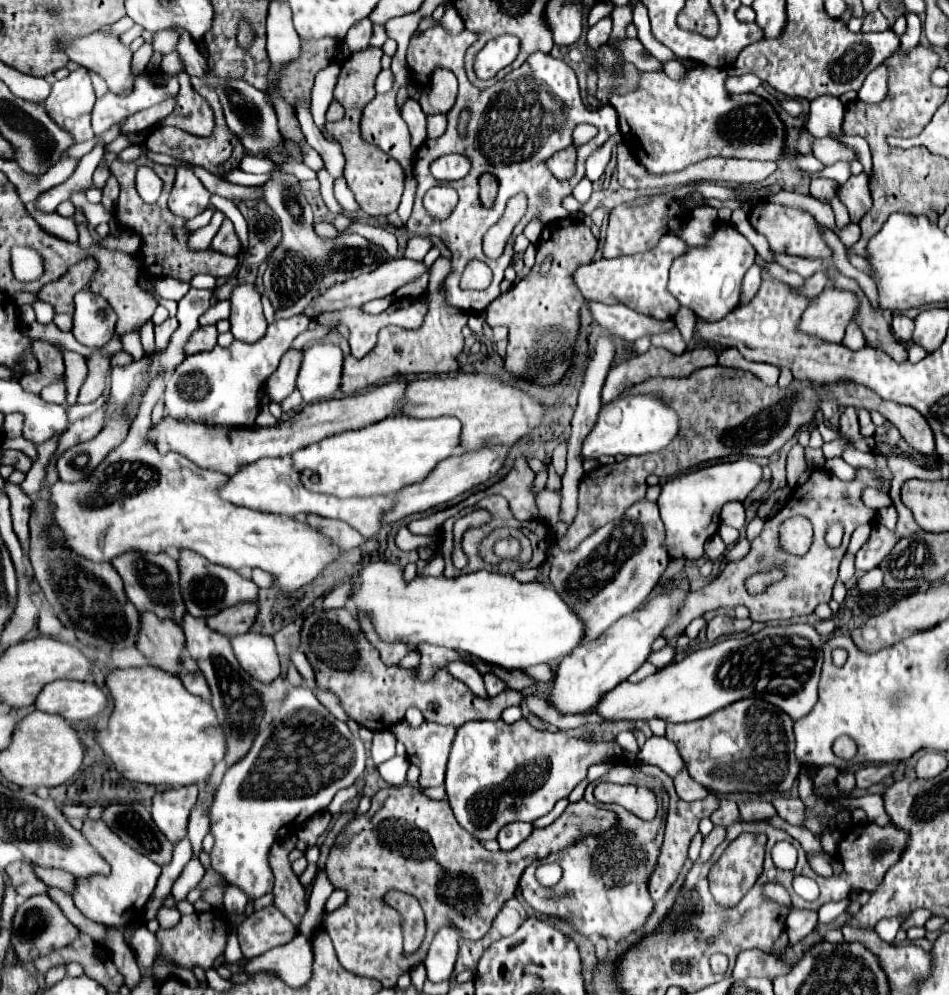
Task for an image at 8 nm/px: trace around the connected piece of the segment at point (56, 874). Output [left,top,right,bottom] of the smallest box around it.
[35,865,75,895]

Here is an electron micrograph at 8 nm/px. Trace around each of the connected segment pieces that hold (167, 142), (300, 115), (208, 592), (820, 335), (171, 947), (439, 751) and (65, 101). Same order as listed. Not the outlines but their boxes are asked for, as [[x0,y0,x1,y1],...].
[[145,77,249,173],[295,101,345,179],[179,551,259,617],[799,287,857,343],[155,913,227,969],[391,721,453,789],[45,67,95,143]]

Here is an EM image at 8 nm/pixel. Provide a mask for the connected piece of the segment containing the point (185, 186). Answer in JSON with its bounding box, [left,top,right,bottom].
[169,167,211,219]

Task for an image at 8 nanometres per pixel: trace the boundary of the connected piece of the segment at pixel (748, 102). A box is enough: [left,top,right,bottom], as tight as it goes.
[611,65,783,173]

